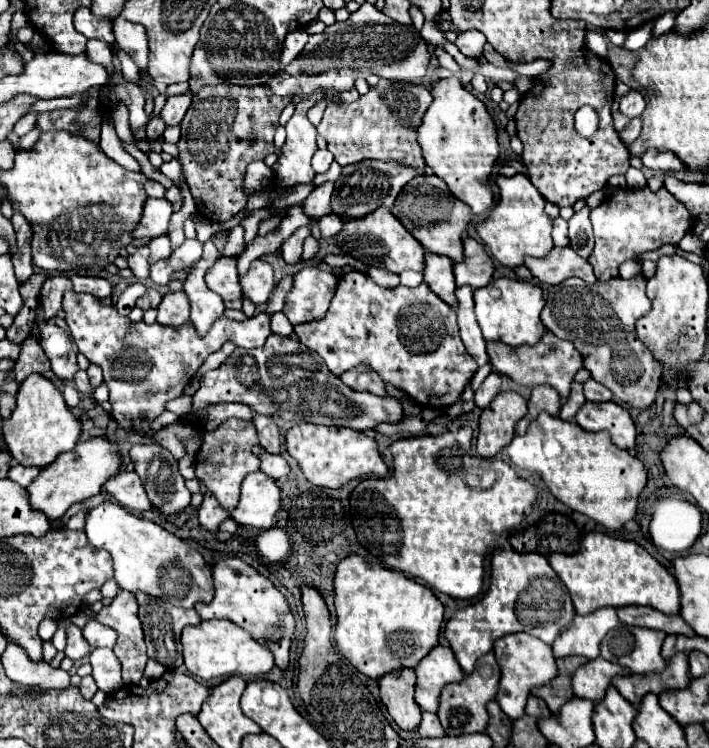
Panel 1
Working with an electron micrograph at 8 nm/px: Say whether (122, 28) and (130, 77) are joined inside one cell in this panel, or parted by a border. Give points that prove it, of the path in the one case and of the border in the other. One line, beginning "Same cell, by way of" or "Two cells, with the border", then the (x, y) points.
Two cells, with the border (118, 50), (127, 53), (127, 55), (129, 55), (129, 57), (139, 66), (139, 69), (142, 72)

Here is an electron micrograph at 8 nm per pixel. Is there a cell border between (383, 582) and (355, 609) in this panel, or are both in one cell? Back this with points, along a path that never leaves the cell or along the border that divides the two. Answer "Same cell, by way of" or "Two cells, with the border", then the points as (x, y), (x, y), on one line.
Same cell, by way of (379, 603)

